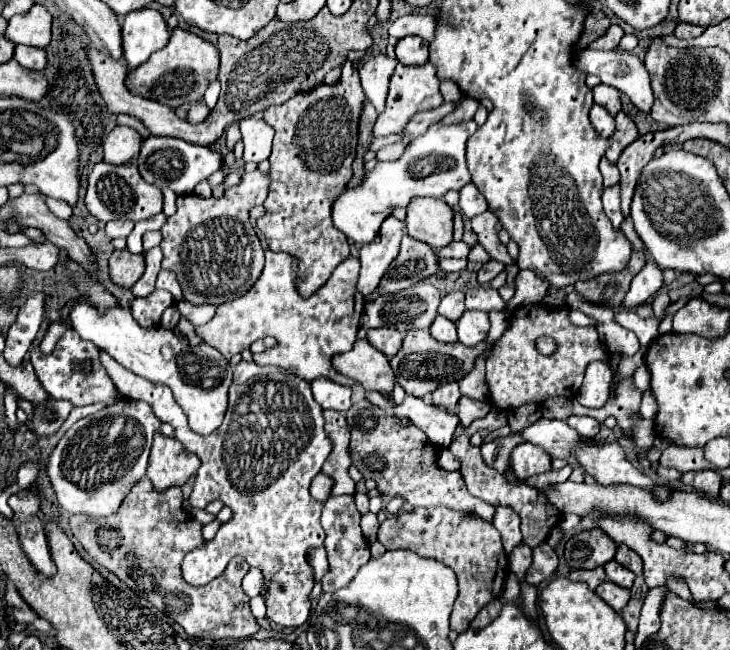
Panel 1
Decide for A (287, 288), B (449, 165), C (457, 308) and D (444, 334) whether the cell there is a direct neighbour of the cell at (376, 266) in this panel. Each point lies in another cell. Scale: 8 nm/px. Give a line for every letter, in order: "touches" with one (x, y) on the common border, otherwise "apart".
A: touches (358, 279)
B: touches (382, 223)
C: apart
D: apart

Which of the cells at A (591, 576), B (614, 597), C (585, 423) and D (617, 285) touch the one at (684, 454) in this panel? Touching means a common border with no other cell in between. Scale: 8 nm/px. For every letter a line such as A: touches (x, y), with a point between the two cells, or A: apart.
A: apart
B: apart
C: apart
D: apart

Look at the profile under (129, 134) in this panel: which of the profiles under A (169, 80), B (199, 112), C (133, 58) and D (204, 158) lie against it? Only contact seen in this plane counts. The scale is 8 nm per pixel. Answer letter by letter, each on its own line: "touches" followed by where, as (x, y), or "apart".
A: apart
B: apart
C: apart
D: touches (139, 151)

